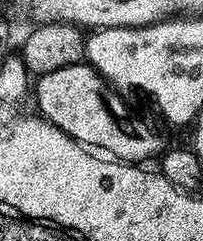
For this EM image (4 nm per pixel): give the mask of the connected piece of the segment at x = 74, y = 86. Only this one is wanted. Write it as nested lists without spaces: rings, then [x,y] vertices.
[[[84,60],[40,75],[35,82],[35,94],[36,90],[40,117],[82,146],[104,152],[110,159],[145,164],[148,158],[156,159],[166,149],[167,142],[121,99],[124,97],[96,68]]]

